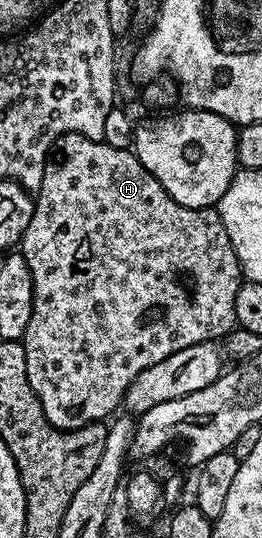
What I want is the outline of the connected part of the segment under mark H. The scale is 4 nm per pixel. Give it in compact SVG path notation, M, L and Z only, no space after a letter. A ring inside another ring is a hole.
M63 135L53 143L52 150L48 152L42 185L40 190L35 192L34 198L34 217L30 217L30 225L26 225L26 233L18 244L19 254L23 255L26 265L30 265L30 277L34 285L30 325L26 325L22 342L26 353L26 377L30 381L30 389L34 389L50 425L60 431L73 431L87 423L107 420L113 414L111 411L123 404L126 389L130 389L134 377L138 377L142 369L150 369L150 365L166 361L166 357L178 353L178 349L223 340L228 332L237 326L234 301L238 297L242 272L238 257L234 253L234 245L230 245L230 233L226 233L226 225L222 225L219 210L178 205L178 201L174 201L174 197L170 197L166 189L162 189L162 185L150 174L146 165L138 161L135 150L115 148L99 139L88 139L84 135Z

